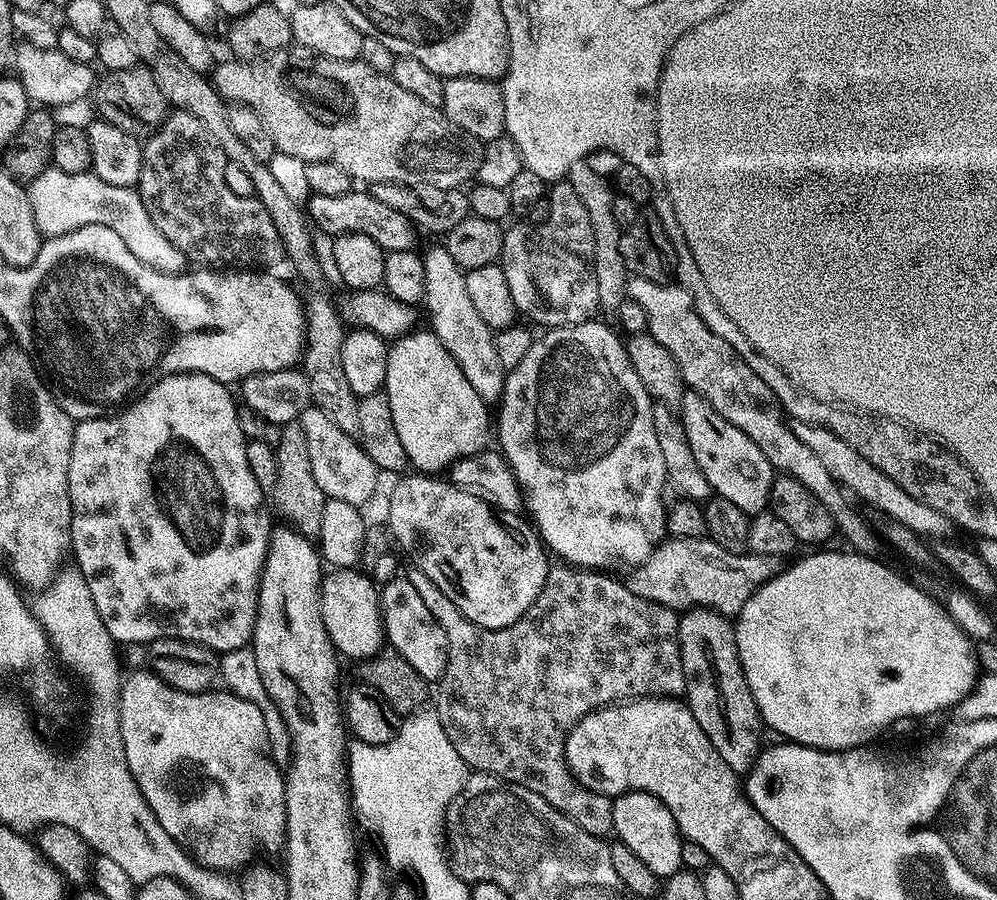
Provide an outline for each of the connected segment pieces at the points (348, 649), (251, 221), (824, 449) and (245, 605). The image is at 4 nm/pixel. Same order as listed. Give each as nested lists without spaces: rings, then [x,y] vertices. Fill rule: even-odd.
[[[338,568],[329,573],[320,582],[320,609],[326,634],[341,657],[349,656],[355,662],[368,660],[381,651],[386,640],[378,585],[367,571],[356,568]]]
[[[173,111],[164,117],[164,123],[155,129],[148,144],[143,145],[144,157],[140,171],[138,191],[146,214],[154,226],[182,250],[182,254],[196,266],[239,266],[270,270],[285,263],[286,257],[282,237],[278,234],[269,211],[256,196],[239,196],[226,186],[226,166],[230,163],[222,149],[206,134],[206,126],[198,118],[185,112]]]
[[[792,420],[791,425],[798,442],[803,442],[821,460],[822,467],[830,473],[830,478],[838,481],[845,493],[851,494],[853,497],[856,495],[855,499],[861,505],[863,505],[862,503],[869,504],[869,509],[882,514],[890,514],[890,518],[902,522],[902,526],[910,526],[910,530],[914,530],[914,534],[924,537],[929,542],[948,542],[953,539],[954,526],[942,510],[934,510],[934,506],[930,506],[926,502],[918,502],[918,498],[906,494],[906,490],[902,486],[898,486],[898,482],[894,478],[890,478],[886,472],[878,470],[878,466],[874,466],[873,463],[866,462],[866,458],[862,454],[858,454],[858,450],[852,449],[848,443],[842,442],[842,438],[838,438],[838,434],[830,434],[830,430],[817,424],[807,424],[797,420]]]
[[[179,372],[173,376],[160,377],[123,410],[101,416],[98,420],[81,420],[74,427],[68,475],[72,507],[70,552],[76,555],[75,567],[86,578],[86,586],[90,586],[90,598],[94,598],[94,606],[117,645],[147,646],[158,638],[167,636],[193,640],[211,648],[217,654],[251,645],[256,625],[256,607],[260,597],[260,575],[264,569],[264,560],[268,557],[268,538],[272,535],[274,524],[273,521],[268,521],[269,509],[260,508],[266,504],[266,494],[258,486],[254,473],[250,470],[250,462],[246,462],[248,440],[242,434],[242,426],[238,426],[238,400],[228,392],[231,392],[229,385],[206,374]]]

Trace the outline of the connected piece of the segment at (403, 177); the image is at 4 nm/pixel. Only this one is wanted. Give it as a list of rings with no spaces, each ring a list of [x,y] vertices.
[[[289,46],[258,60],[228,58],[225,64],[215,65],[210,79],[223,100],[245,104],[257,111],[270,138],[274,138],[277,152],[297,156],[305,162],[333,163],[353,181],[364,180],[365,185],[394,182],[413,186],[429,184],[427,187],[432,190],[460,188],[464,183],[467,185],[482,166],[484,144],[481,140],[466,134],[466,130],[458,130],[458,126],[446,118],[443,108],[430,106],[430,102],[422,102],[422,98],[410,94],[410,90],[402,90],[391,75],[376,72],[363,59],[335,60],[299,46]]]

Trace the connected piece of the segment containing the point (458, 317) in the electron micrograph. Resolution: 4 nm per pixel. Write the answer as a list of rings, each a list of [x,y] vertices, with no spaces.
[[[447,247],[432,248],[423,253],[424,265],[426,266],[426,294],[424,295],[423,307],[428,307],[428,316],[432,319],[430,331],[450,350],[454,362],[466,374],[470,386],[482,402],[489,406],[499,405],[500,395],[504,393],[504,378],[506,364],[500,361],[500,352],[496,349],[496,340],[493,329],[482,322],[474,302],[470,302],[470,293],[466,291],[466,272],[450,258]]]

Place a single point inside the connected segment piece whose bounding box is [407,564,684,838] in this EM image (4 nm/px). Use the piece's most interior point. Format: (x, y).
(509, 697)

